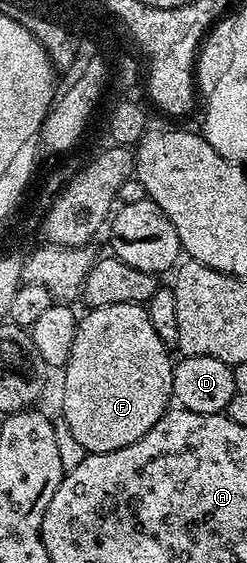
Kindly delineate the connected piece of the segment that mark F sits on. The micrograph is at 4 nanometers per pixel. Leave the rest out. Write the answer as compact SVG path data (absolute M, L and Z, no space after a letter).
M127 302L126 304L110 304L109 306L98 306L87 311L88 315L79 319L80 327L74 336L74 348L70 348L70 360L62 368L64 374L64 414L62 420L74 432L78 444L82 444L85 452L90 454L101 454L102 452L114 452L118 448L126 448L134 444L147 432L147 430L164 415L173 401L172 396L172 368L173 359L168 359L169 347L158 340L158 332L154 332L154 324L150 324L150 316L143 305Z

